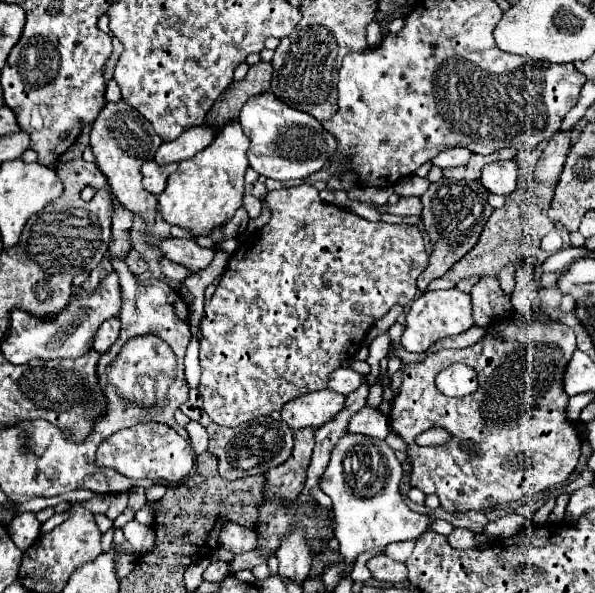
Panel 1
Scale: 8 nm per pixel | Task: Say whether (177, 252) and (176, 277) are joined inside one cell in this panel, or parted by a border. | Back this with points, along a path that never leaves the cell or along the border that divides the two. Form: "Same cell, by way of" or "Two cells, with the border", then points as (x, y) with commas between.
Two cells, with the border (161, 255), (167, 256), (172, 262), (175, 262), (176, 264), (182, 265), (184, 268), (187, 268), (187, 271), (190, 271), (191, 274)

